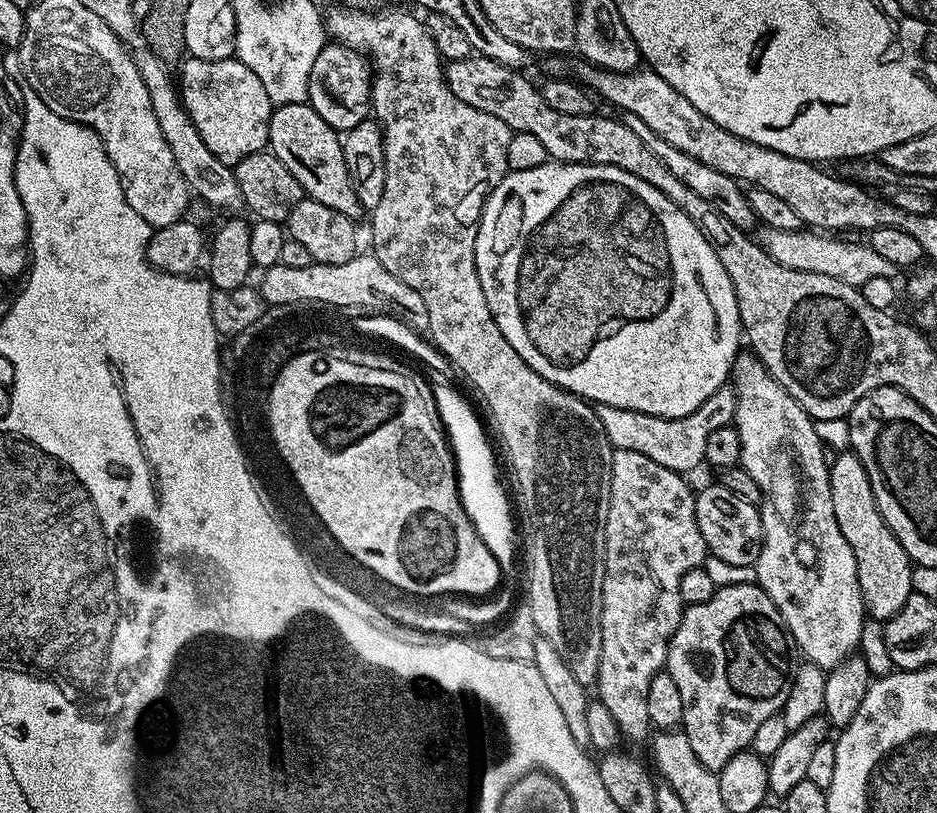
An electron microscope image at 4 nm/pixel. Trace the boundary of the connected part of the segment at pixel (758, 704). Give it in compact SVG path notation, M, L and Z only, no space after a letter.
M739 584L738 586L717 588L716 593L709 601L685 607L668 647L666 671L674 678L674 683L678 685L678 691L682 694L682 718L684 719L682 731L686 734L686 738L690 738L690 746L694 749L694 754L698 754L698 762L702 762L702 766L706 766L706 770L720 773L726 766L726 762L730 762L730 758L734 758L751 745L758 726L762 726L762 722L766 722L766 718L777 715L783 709L786 698L790 694L790 686L794 682L797 667L798 649L792 642L790 630L778 610L778 606L774 606L774 602L770 602L770 598L760 589L759 584Z

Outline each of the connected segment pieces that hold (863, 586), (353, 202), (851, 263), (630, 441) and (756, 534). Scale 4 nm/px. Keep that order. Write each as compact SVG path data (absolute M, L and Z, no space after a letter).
M845 450L835 461L831 461L828 473L830 474L830 498L834 498L834 518L838 518L838 530L842 530L842 538L850 542L850 550L854 550L854 562L858 566L858 586L864 599L864 611L869 617L885 621L890 619L902 606L906 606L906 598L910 598L912 591L913 563L902 550L902 542L894 538L894 530L886 526L882 514L878 510L878 502L874 498L874 490L870 486L870 478L862 466L862 462L855 452Z
M281 104L273 107L270 118L270 134L268 148L298 178L304 188L305 197L322 202L322 206L330 206L330 210L338 210L338 214L356 218L362 209L358 202L358 194L354 194L352 179L346 166L344 146L341 137L322 117L314 111L311 104Z
M764 228L758 236L758 242L770 254L770 258L774 258L774 262L778 262L782 266L790 266L790 270L806 270L810 274L826 274L830 278L838 278L842 282L846 282L850 286L861 289L863 284L868 282L870 278L882 278L883 276L895 277L898 270L890 262L886 262L886 258L874 254L871 243L851 244L851 239L837 238L832 234L821 234L816 230L774 230L773 228Z
M732 386L720 388L698 410L682 418L662 418L654 414L642 414L638 410L626 410L618 406L595 405L598 422L602 422L604 433L613 449L638 450L646 454L658 466L666 466L681 474L689 474L696 467L704 464L706 442L714 430L729 427L736 418L736 389Z
M716 482L696 492L696 517L698 530L702 530L702 538L711 555L722 558L722 562L734 562L734 566L755 565L760 547L764 545L757 505L746 502L746 498L738 498L738 494L726 490L723 483Z

